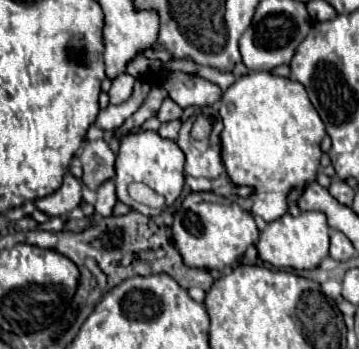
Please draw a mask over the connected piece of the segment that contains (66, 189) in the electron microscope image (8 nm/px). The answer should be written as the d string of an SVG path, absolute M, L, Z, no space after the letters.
M67 173L65 179L63 179L63 185L55 193L37 199L35 201L35 207L39 211L43 211L45 215L49 215L49 217L67 215L75 207L79 207L79 203L83 201L81 199L81 187L83 187L81 181L75 179L71 173Z

